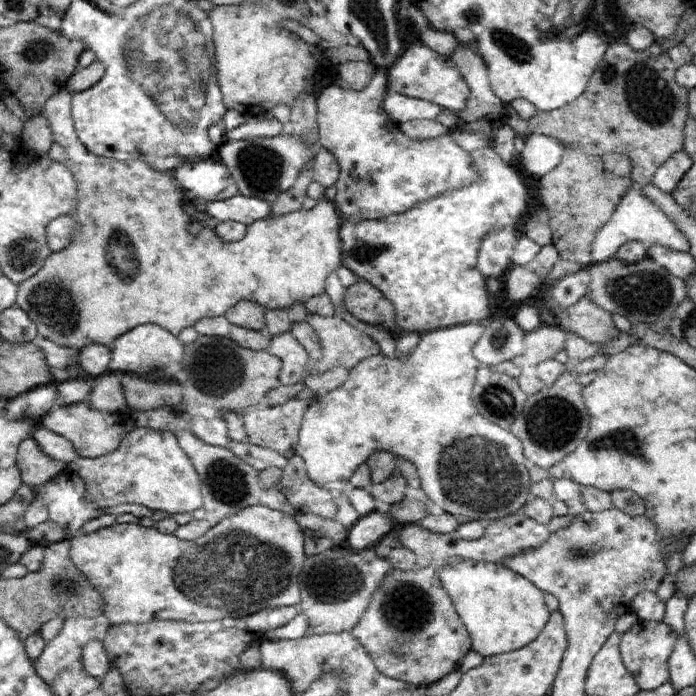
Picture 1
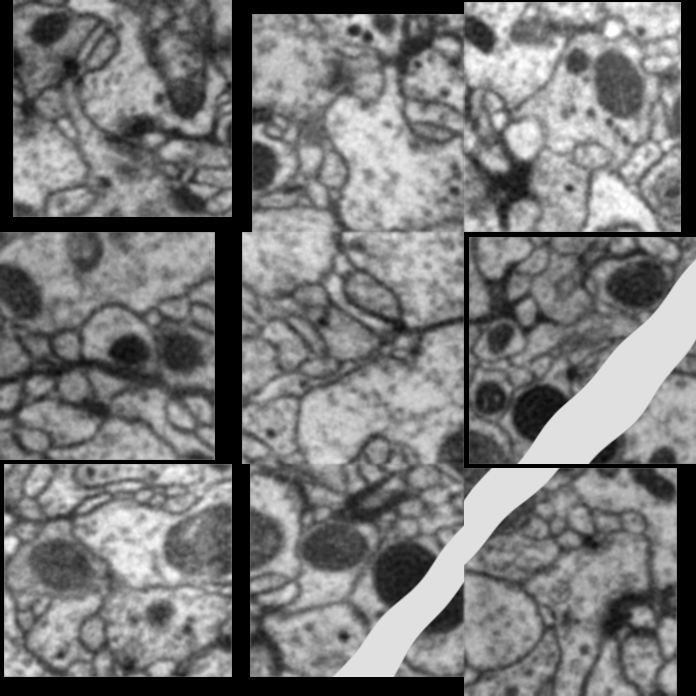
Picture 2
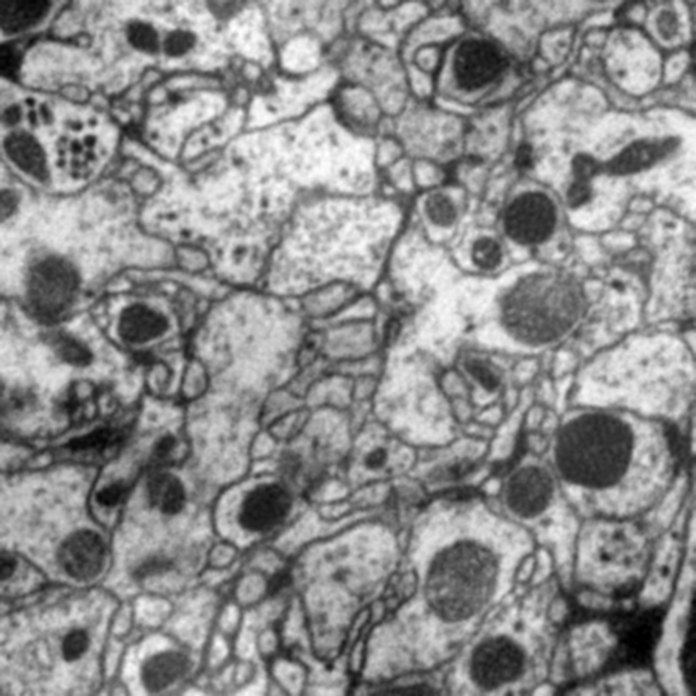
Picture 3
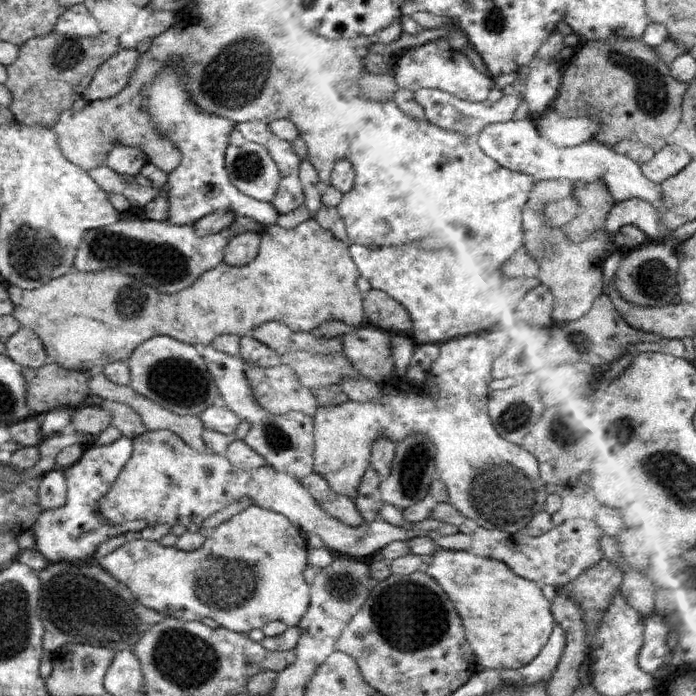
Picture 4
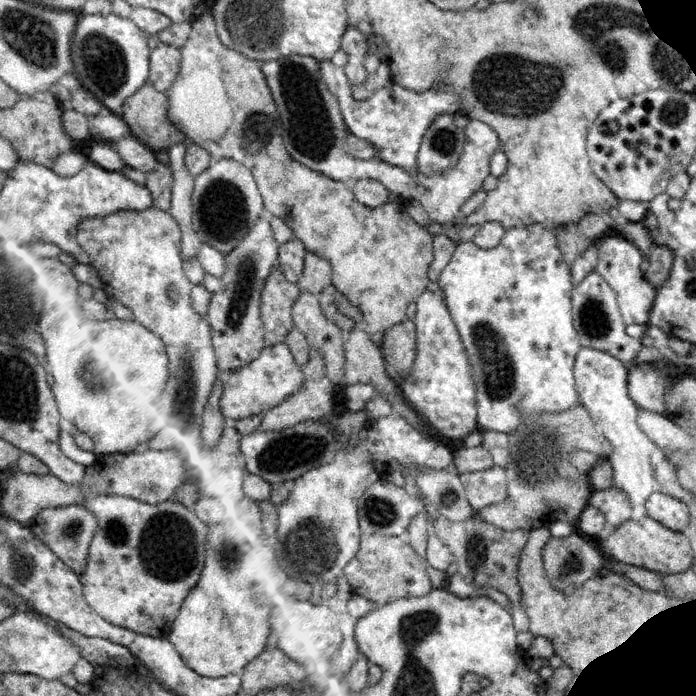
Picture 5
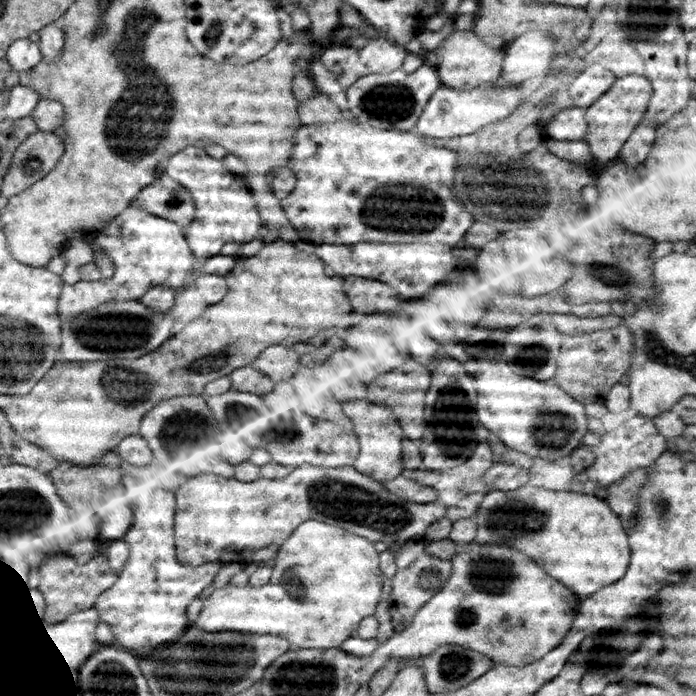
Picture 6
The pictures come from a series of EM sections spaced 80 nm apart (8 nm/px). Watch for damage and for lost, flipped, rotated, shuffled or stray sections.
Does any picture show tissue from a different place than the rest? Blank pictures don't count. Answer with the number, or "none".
none

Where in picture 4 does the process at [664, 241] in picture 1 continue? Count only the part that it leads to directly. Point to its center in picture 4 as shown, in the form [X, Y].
[518, 146]

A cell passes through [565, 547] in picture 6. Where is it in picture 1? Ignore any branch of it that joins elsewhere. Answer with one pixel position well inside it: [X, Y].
[503, 610]

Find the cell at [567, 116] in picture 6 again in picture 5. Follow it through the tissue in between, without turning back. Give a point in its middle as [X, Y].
[613, 504]

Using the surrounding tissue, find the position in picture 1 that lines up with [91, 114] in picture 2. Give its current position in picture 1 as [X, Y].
[90, 138]

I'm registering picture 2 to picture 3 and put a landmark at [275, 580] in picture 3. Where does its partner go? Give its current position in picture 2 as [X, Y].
[90, 411]

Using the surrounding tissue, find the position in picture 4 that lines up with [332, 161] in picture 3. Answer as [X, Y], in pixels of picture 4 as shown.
[486, 220]

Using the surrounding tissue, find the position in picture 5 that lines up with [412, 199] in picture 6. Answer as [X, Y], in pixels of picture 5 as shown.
[508, 369]

